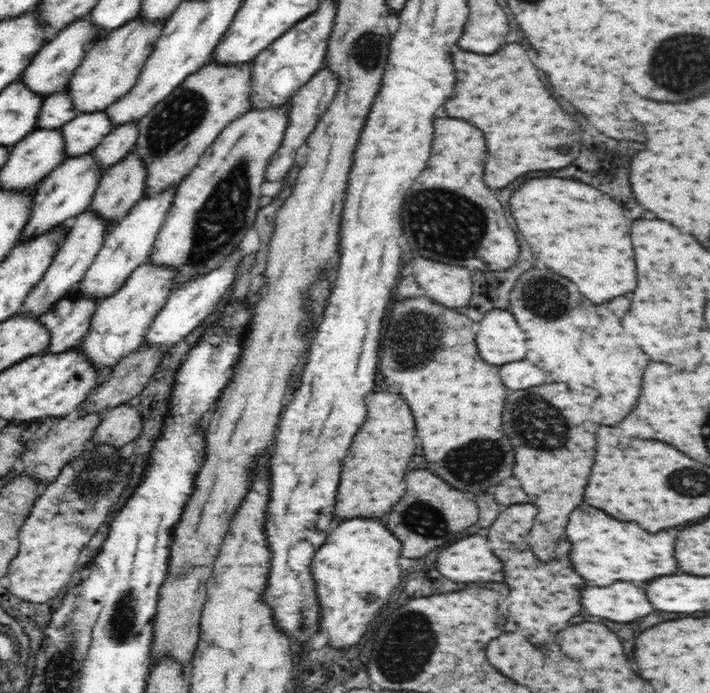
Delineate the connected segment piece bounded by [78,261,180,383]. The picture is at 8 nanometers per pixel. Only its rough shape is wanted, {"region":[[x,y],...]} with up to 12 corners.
{"region":[[145,262],[98,303],[78,347],[104,380],[143,344],[175,289]]}

